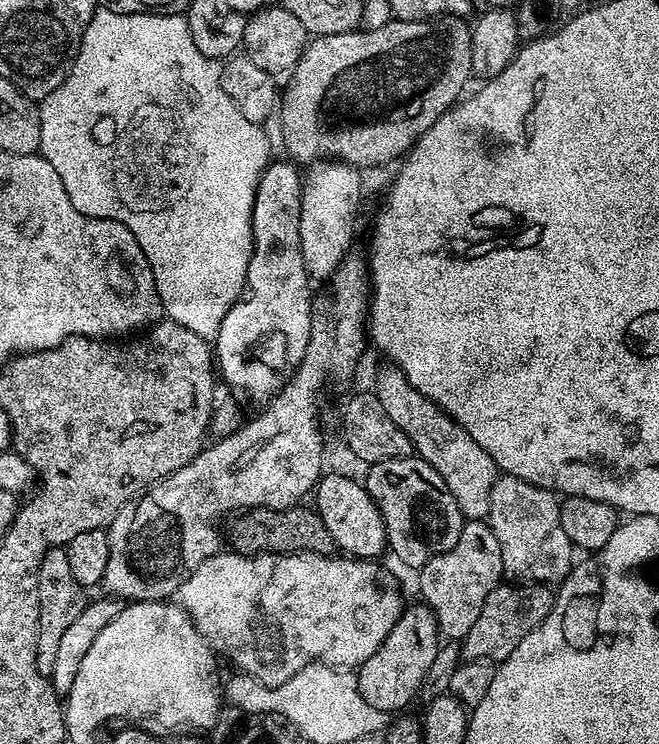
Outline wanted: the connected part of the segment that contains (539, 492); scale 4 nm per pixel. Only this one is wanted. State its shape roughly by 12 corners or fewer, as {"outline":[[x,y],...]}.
{"outline":[[497,475],[486,523],[509,581],[572,571],[557,493]]}

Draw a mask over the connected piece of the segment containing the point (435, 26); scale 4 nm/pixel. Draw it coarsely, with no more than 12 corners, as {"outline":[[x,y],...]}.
{"outline":[[441,15],[309,39],[278,104],[293,161],[399,161],[461,99]]}

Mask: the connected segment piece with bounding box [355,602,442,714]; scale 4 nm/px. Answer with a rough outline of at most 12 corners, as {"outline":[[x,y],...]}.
{"outline":[[409,603],[355,673],[389,714],[417,699],[441,643],[427,604]]}

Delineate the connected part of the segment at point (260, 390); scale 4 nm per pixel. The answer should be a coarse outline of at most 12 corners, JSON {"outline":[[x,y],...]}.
{"outline":[[269,163],[246,291],[214,341],[222,380],[291,380],[314,311],[302,172]]}

